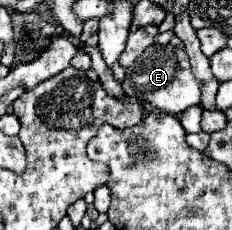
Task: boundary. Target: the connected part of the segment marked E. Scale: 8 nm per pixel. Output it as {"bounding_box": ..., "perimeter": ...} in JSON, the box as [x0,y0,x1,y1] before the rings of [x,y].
{"bounding_box":[121,45,201,115],"perimeter":[[[151,45],[151,47],[147,47],[133,61],[133,65],[127,69],[121,87],[127,95],[131,95],[131,97],[137,95],[145,103],[153,103],[159,111],[165,111],[171,115],[179,115],[187,107],[199,105],[199,101],[201,101],[201,87],[193,79],[189,59],[187,59],[183,49],[175,49],[173,45],[155,45],[155,47]]]}

